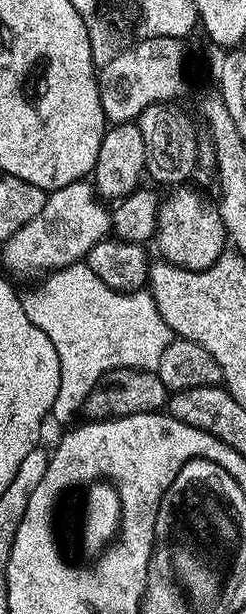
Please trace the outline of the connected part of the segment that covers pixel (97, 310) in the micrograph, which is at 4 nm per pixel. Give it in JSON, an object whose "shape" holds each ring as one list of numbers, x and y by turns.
{"shape":[[80,261,63,267,60,271,52,271,42,280,43,283,36,291,22,296,25,313,29,313,29,321,53,341,53,349,57,349,57,357,61,361,61,389,57,389,57,401,53,401,50,418,59,423,70,424,77,412,87,400,87,394,114,367,140,367,142,371,158,368,161,353,165,353,165,345,169,345,173,332,161,317,155,299,150,290,142,291,114,291,87,267,86,262]]}

